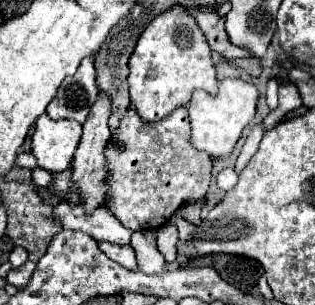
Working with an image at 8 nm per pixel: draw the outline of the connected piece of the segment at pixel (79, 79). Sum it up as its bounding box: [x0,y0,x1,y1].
[48,58,98,122]

